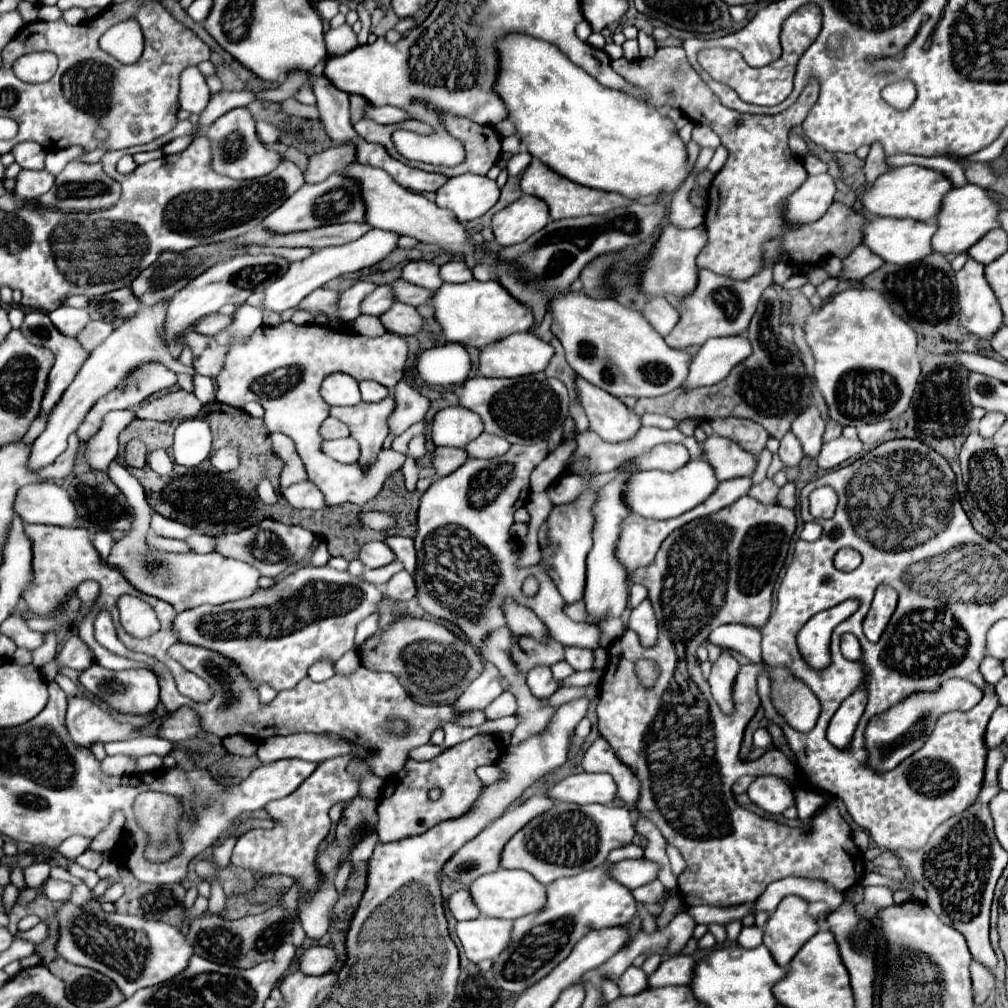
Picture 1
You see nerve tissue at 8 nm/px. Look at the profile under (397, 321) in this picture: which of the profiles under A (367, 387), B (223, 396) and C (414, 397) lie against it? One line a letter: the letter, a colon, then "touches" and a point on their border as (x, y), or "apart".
A: apart
B: touches (396, 333)
C: apart

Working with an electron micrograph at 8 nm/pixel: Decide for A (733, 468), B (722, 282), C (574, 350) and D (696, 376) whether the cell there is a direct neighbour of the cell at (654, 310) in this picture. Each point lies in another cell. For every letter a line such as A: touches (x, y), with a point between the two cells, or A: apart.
A: apart
B: touches (676, 312)
C: touches (652, 325)
D: apart

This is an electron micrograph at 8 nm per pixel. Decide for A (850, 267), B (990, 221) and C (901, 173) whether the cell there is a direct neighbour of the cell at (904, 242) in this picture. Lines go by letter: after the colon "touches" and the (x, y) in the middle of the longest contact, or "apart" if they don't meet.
A: touches (873, 251)
B: touches (934, 234)
C: touches (900, 217)

